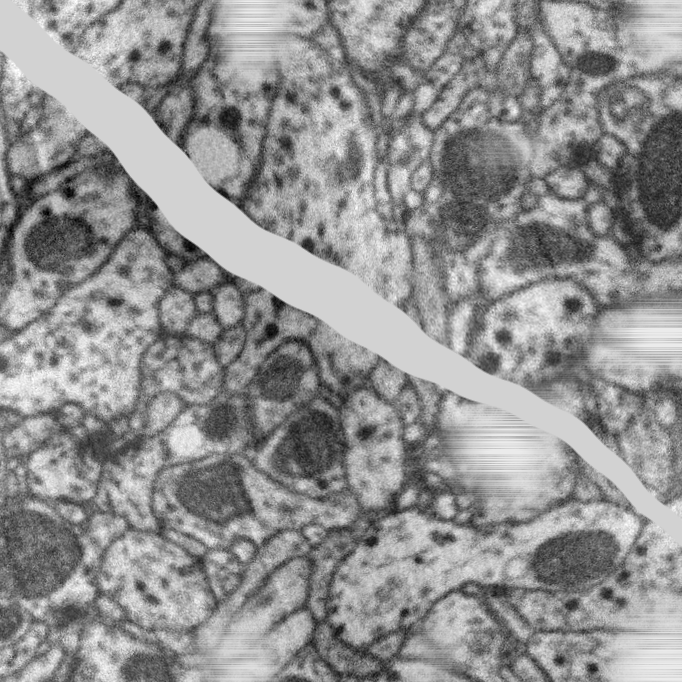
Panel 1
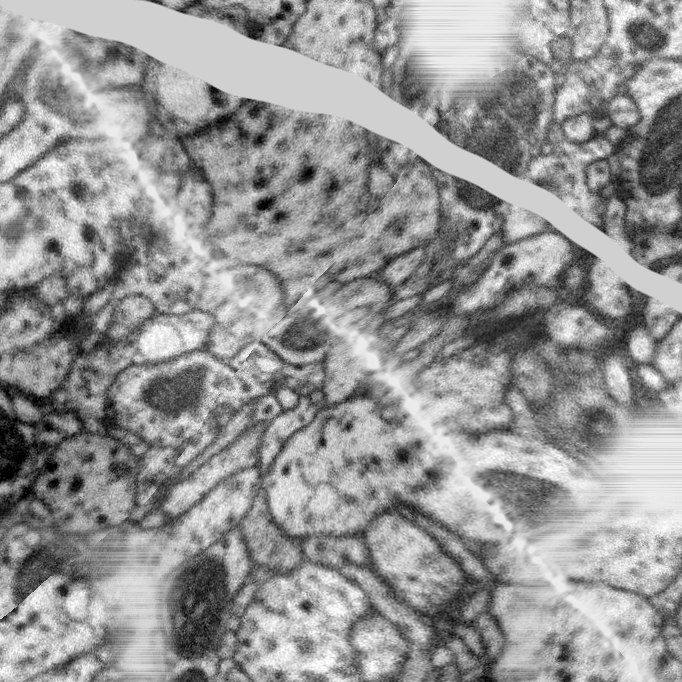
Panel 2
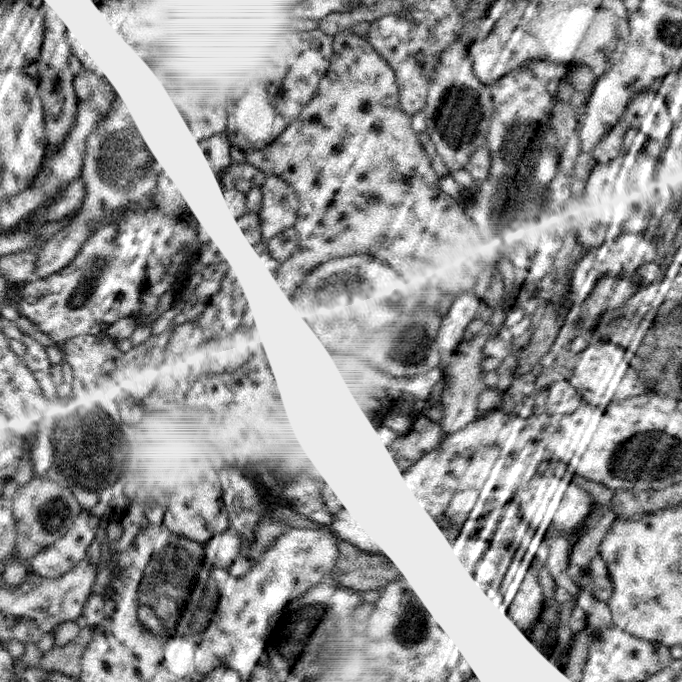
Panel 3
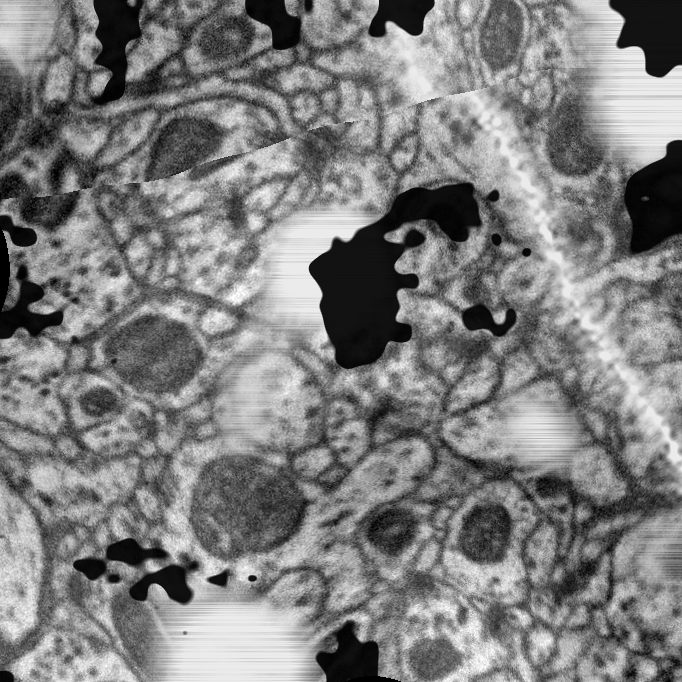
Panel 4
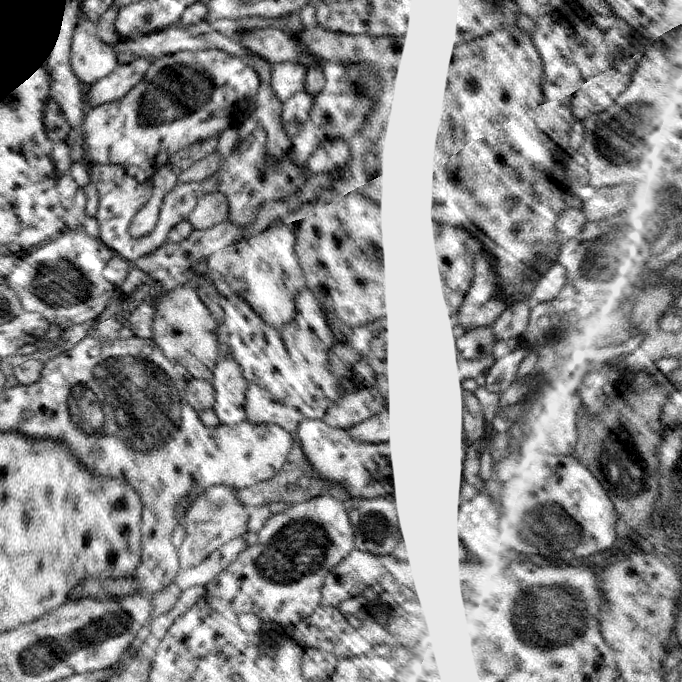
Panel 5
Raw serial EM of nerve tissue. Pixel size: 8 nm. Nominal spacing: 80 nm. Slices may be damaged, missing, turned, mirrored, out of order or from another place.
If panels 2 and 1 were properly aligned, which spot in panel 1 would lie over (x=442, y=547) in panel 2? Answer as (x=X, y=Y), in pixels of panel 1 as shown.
(x=491, y=601)

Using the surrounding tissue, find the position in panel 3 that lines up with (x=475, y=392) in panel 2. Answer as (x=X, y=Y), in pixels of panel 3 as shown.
(x=617, y=376)

